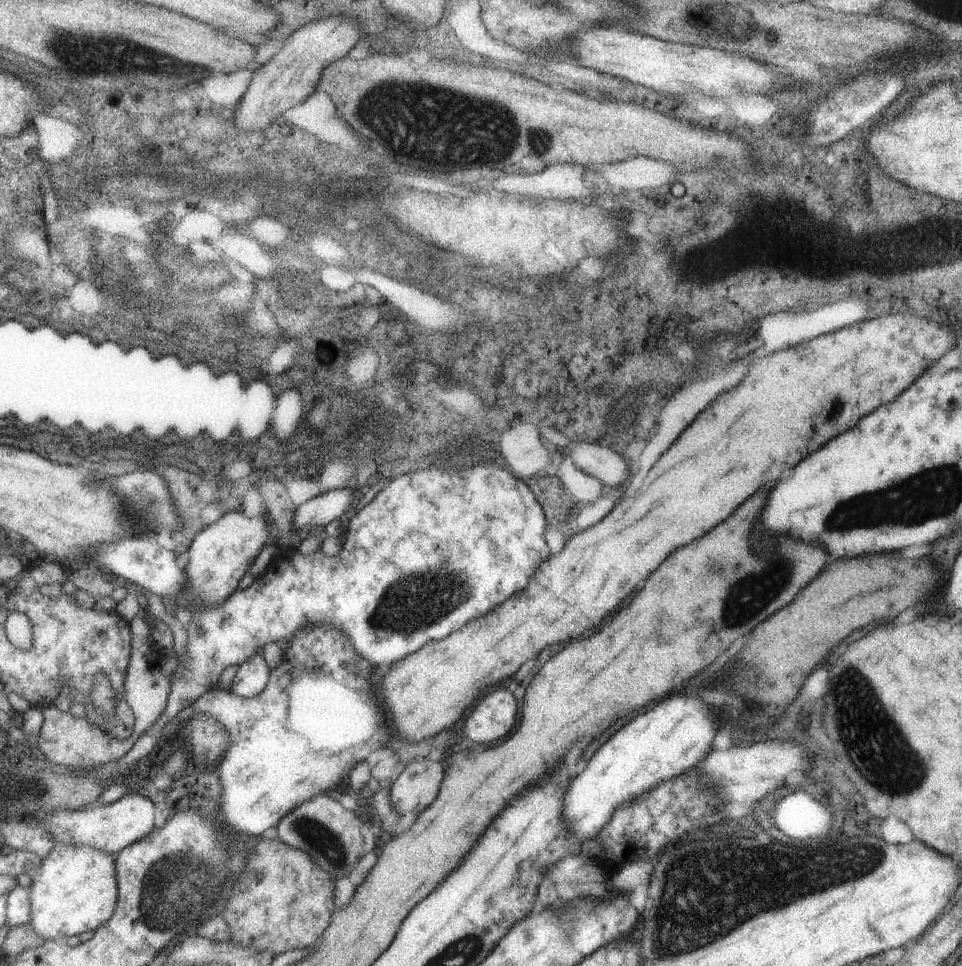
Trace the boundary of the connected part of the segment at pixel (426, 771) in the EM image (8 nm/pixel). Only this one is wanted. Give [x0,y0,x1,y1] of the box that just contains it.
[391,758,445,814]

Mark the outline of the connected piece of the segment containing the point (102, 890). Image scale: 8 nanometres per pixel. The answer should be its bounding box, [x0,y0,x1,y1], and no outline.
[29,844,119,941]

